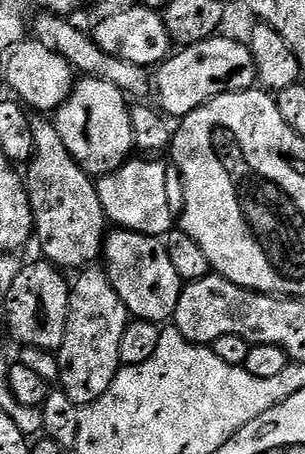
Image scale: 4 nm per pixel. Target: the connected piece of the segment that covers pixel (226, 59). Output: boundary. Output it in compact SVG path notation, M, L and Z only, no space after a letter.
M215 36L200 44L183 46L157 67L152 78L152 90L156 98L158 94L156 106L161 113L181 120L211 98L248 90L257 83L258 73L249 45L245 41L222 37Z

